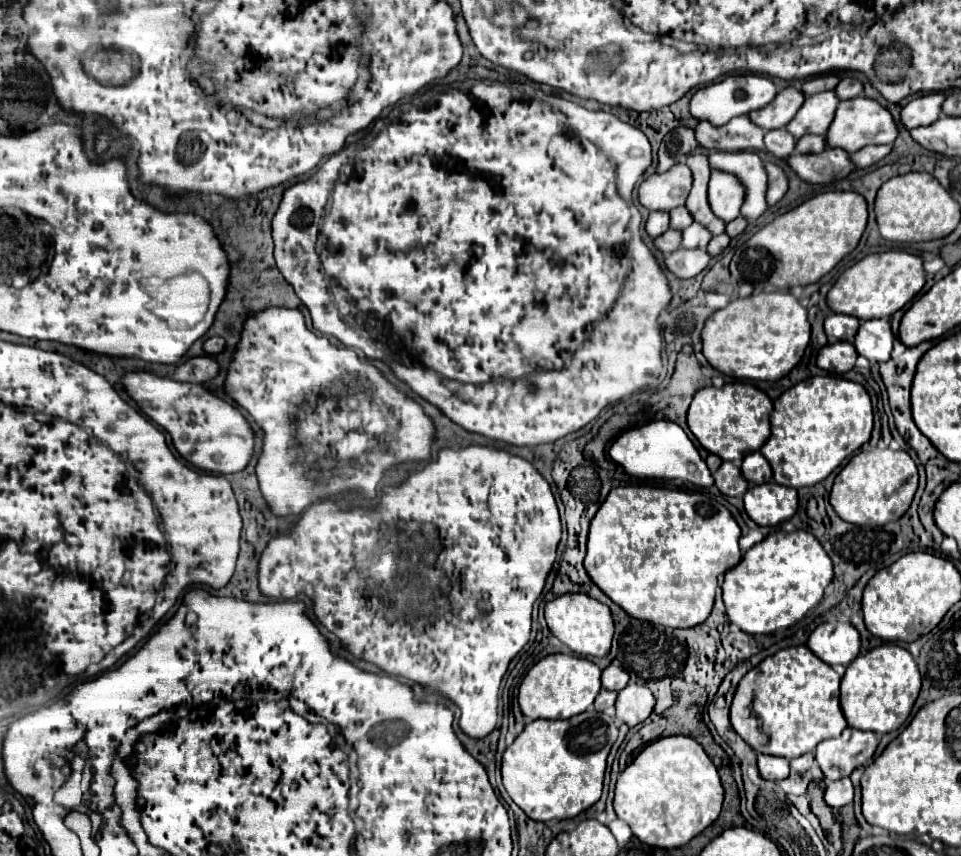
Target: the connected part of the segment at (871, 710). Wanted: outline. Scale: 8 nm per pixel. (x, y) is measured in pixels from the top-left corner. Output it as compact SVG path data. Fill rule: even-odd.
M882 644L858 656L842 678L840 704L848 720L848 726L858 730L870 730L874 734L886 734L898 730L912 712L918 698L922 678L912 654L896 644Z

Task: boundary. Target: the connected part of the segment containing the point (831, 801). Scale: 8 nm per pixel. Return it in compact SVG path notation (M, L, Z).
M842 778L836 782L830 782L826 788L826 804L832 808L842 808L846 804L850 804L854 800L854 786L850 782L850 778Z

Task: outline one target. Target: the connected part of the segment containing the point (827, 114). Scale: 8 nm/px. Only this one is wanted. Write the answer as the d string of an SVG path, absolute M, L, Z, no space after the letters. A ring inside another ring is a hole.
M832 90L810 96L806 100L806 104L802 104L802 108L798 110L798 116L794 116L794 120L790 120L786 130L790 130L794 134L794 138L800 138L808 132L826 134L828 126L834 120L838 102L840 100L838 100L836 92L832 92Z

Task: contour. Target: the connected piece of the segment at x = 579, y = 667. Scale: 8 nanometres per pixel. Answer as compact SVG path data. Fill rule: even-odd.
M550 654L542 658L538 664L534 664L532 670L522 680L520 694L518 694L520 708L524 716L532 720L572 718L576 714L586 712L586 708L594 704L598 692L602 690L600 676L602 676L602 670L588 658L572 656L572 654Z

